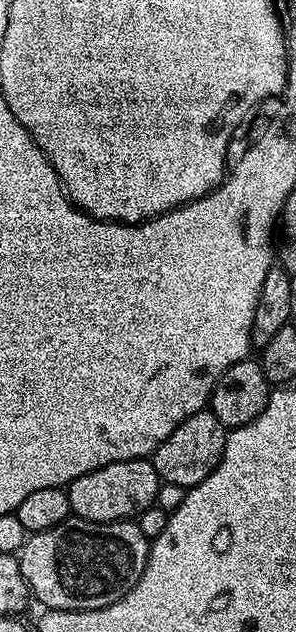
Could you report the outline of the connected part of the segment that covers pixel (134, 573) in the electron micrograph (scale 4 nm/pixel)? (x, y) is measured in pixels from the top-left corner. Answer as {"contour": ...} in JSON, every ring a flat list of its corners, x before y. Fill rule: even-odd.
{"contour":[[72,515,67,521,58,523,54,527,50,527,41,533,33,533,29,536,28,541,20,548,19,558,22,567,22,575,28,584,28,592,33,598,36,597,45,606,45,610,53,609,101,609,110,603,114,603,118,599,122,599,122,595,126,595,134,587,134,583,138,583,138,579,142,575,142,571,146,567,146,559,148,558,149,538,142,535,139,524,135,520,127,521,84,521,82,518]]}

